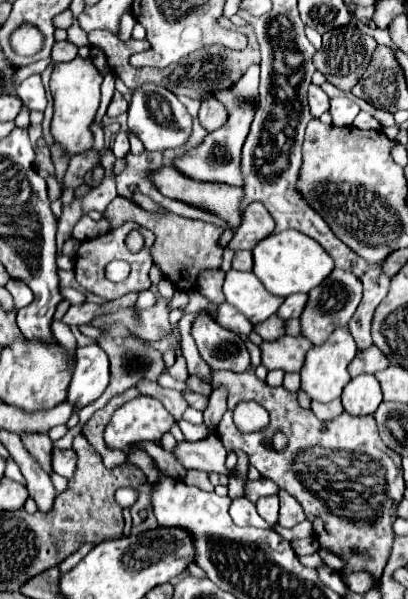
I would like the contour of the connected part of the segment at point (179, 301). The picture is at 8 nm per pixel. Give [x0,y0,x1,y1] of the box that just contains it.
[167,291,189,313]

